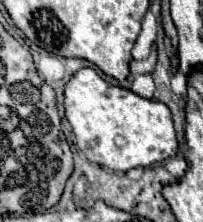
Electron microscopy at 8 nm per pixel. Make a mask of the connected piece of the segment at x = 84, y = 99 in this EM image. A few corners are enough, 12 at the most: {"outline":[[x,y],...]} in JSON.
{"outline":[[94,68],[64,86],[78,150],[116,172],[176,154],[166,104]]}

